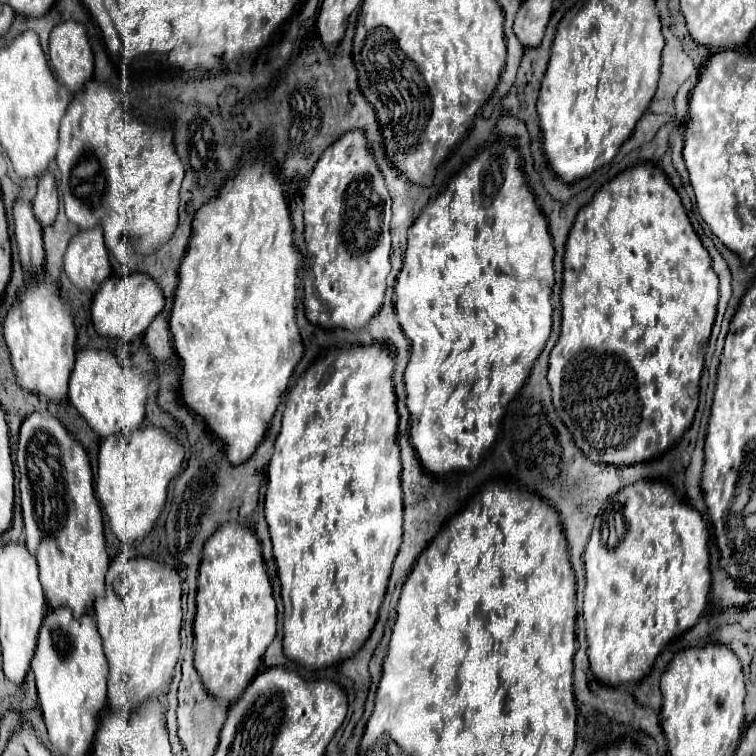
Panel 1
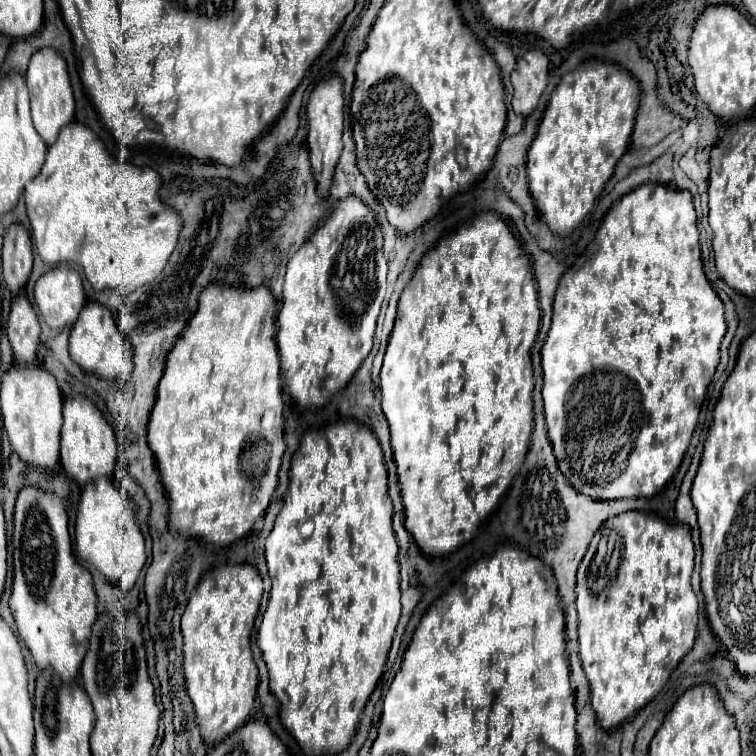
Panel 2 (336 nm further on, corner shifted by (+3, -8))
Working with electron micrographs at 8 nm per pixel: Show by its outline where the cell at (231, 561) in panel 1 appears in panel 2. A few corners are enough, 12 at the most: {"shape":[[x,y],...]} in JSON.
{"shape":[[204,574],[182,614],[184,678],[206,744],[254,708],[262,576]]}

